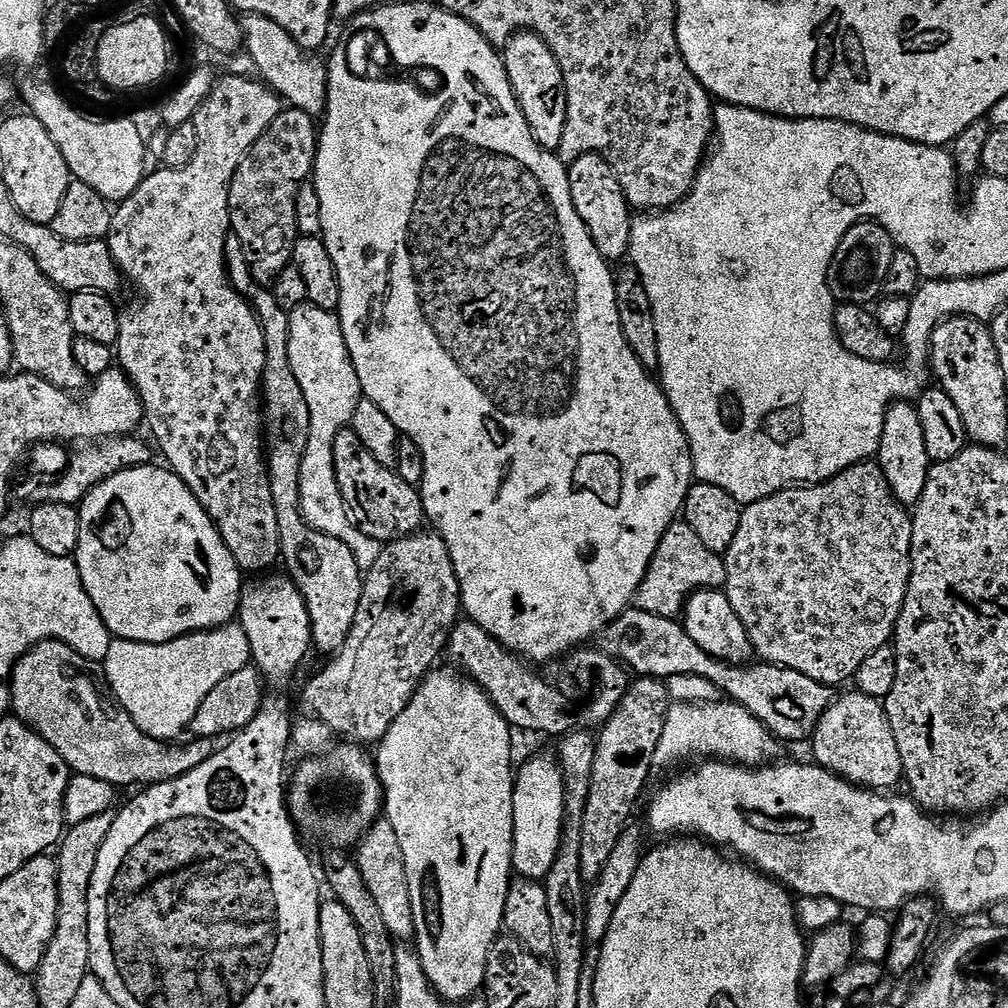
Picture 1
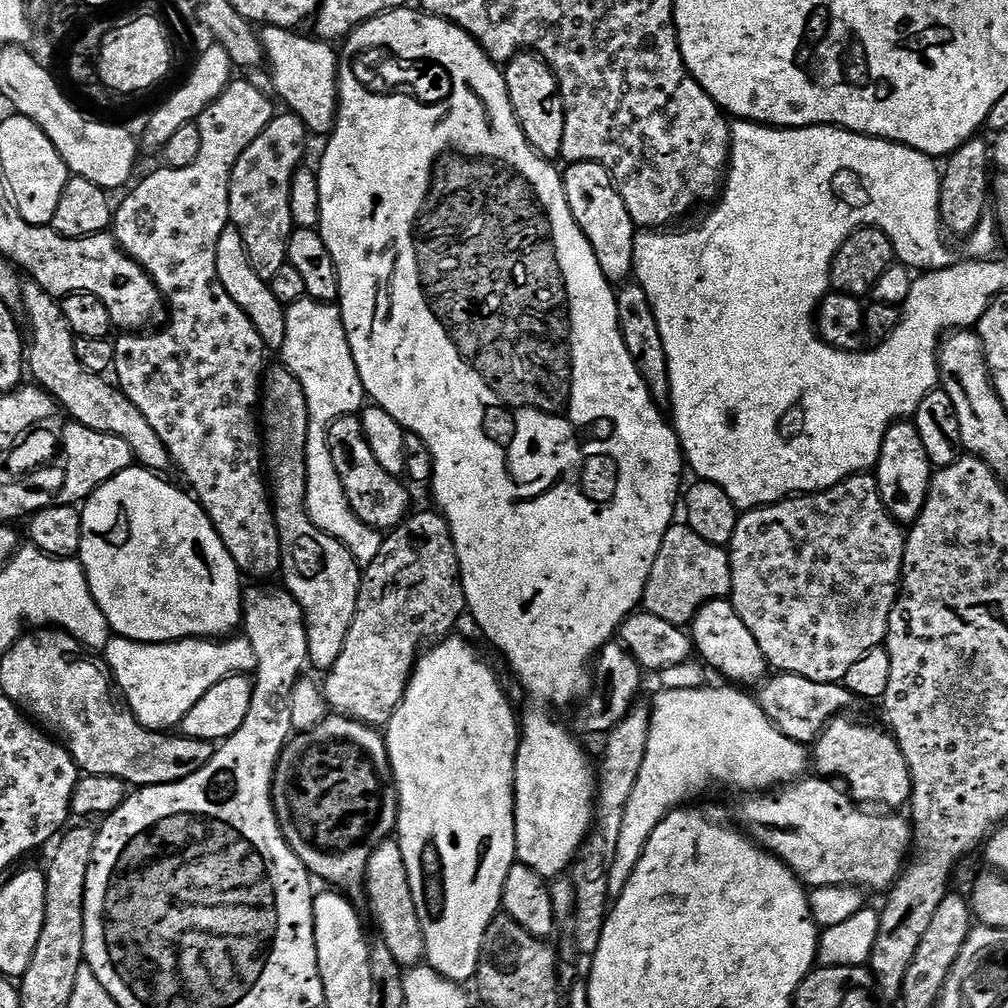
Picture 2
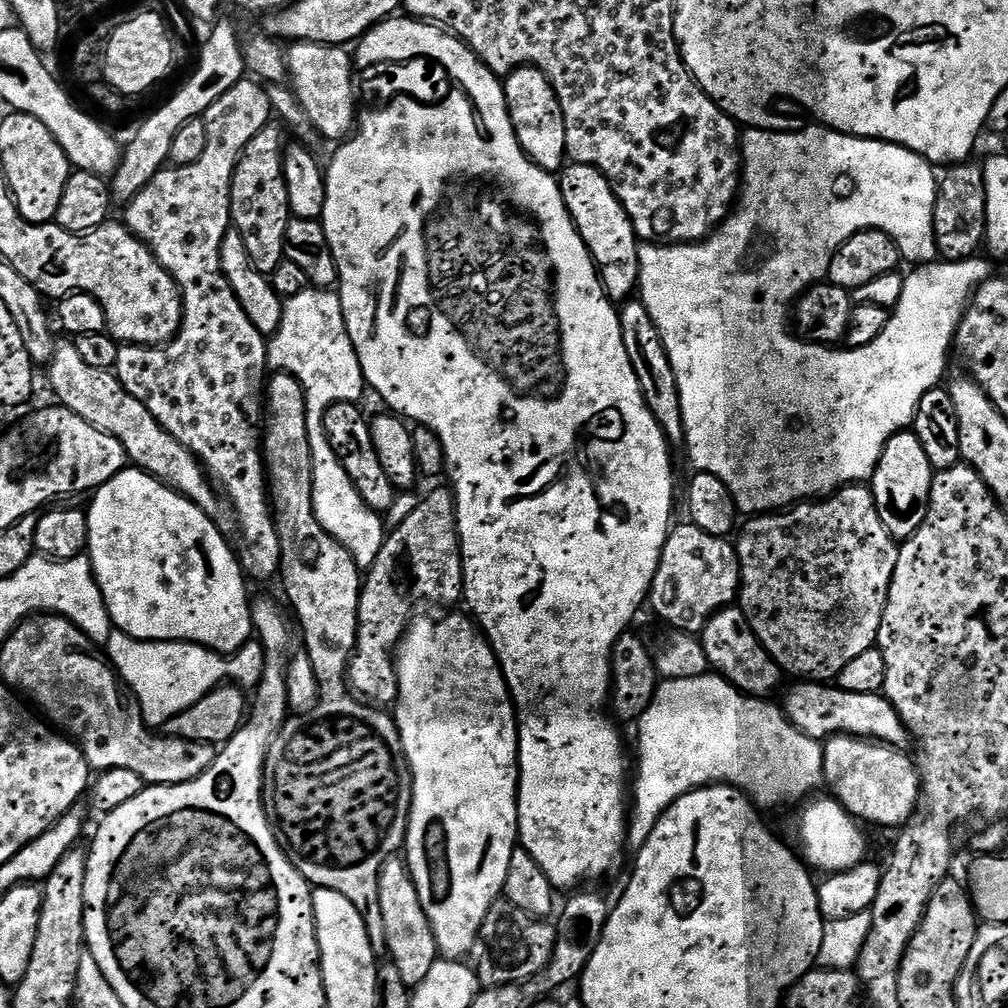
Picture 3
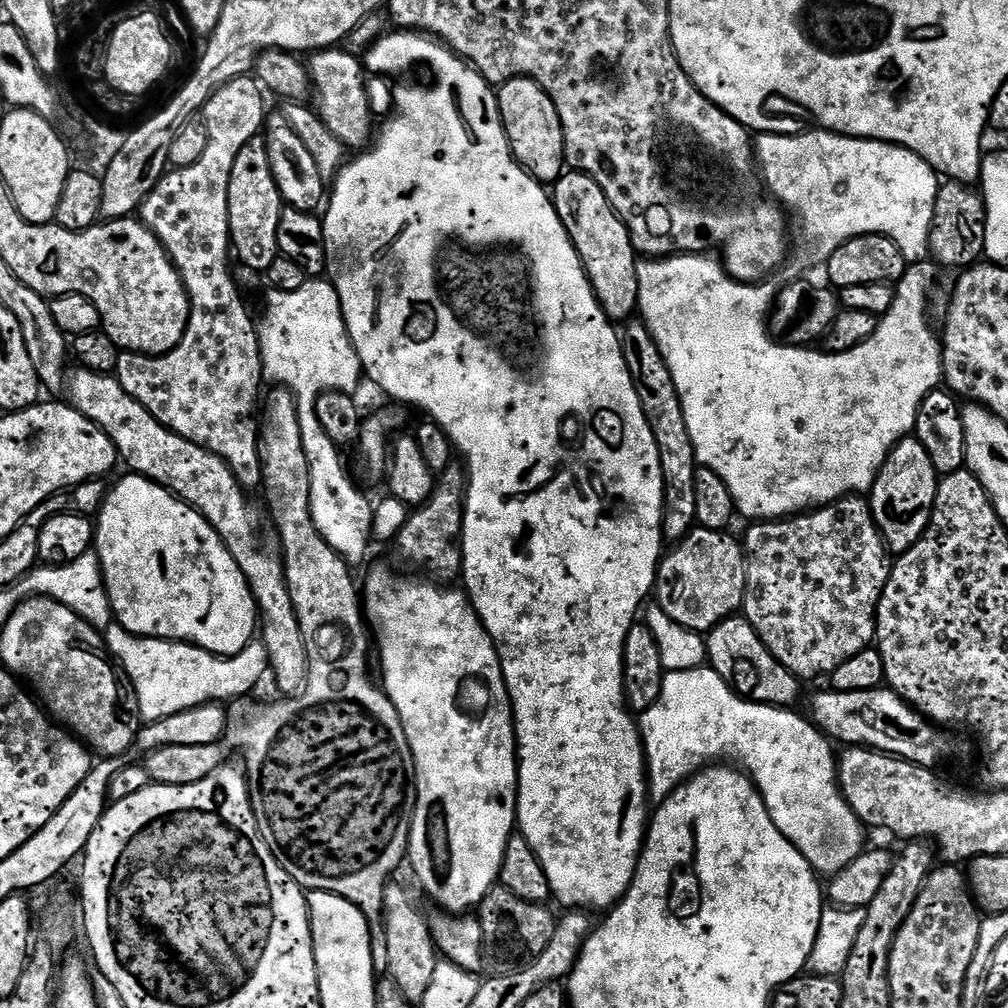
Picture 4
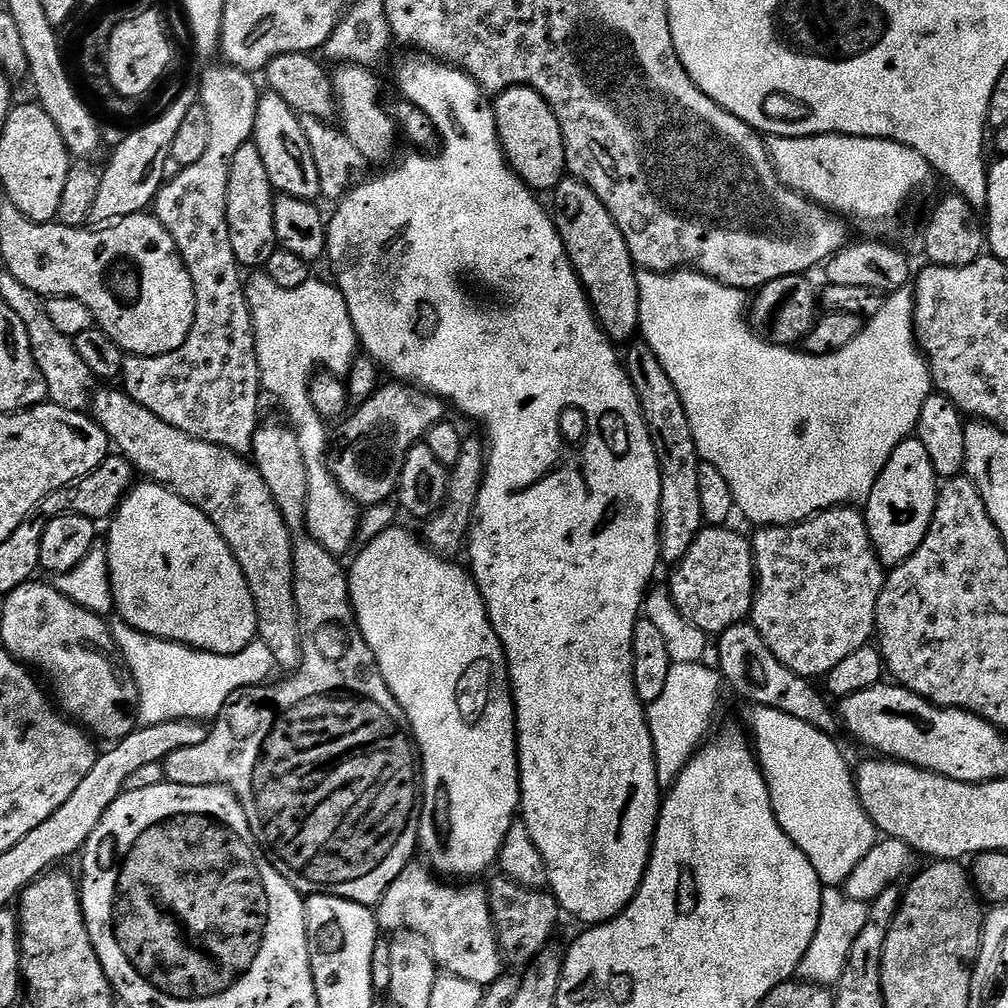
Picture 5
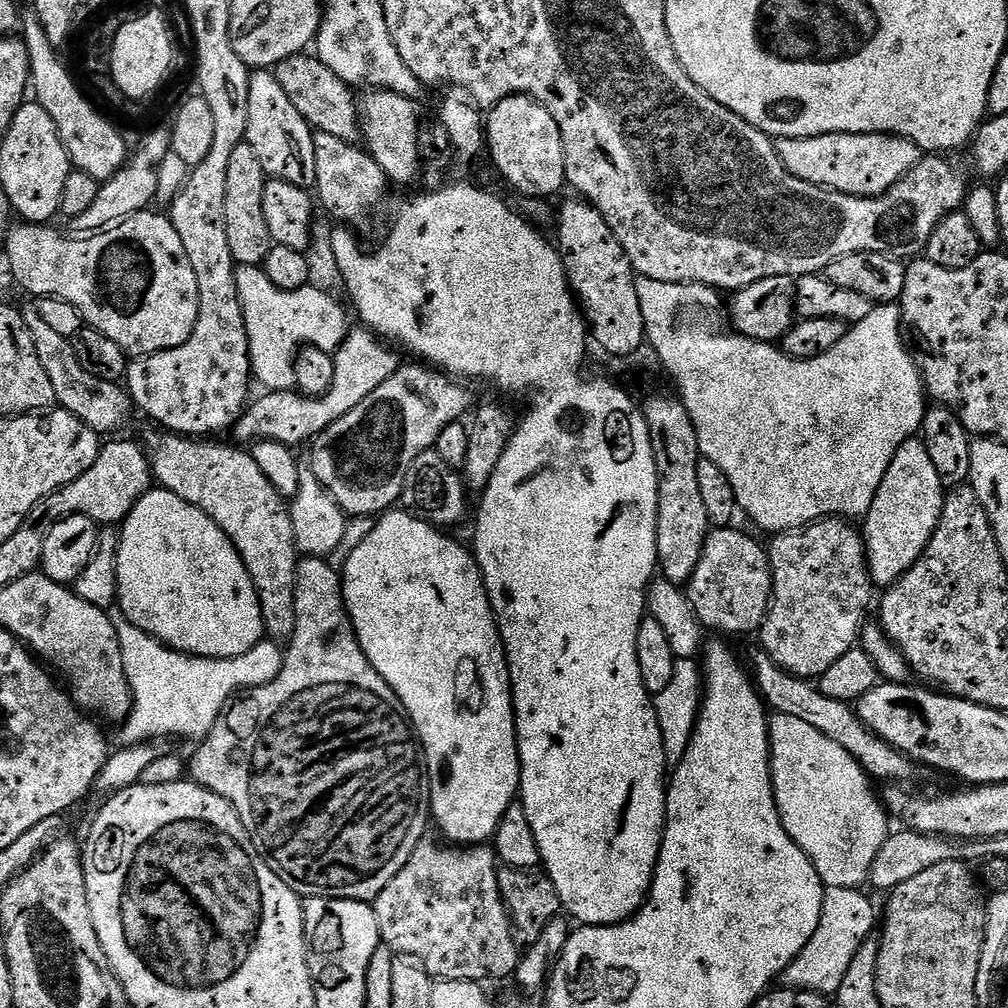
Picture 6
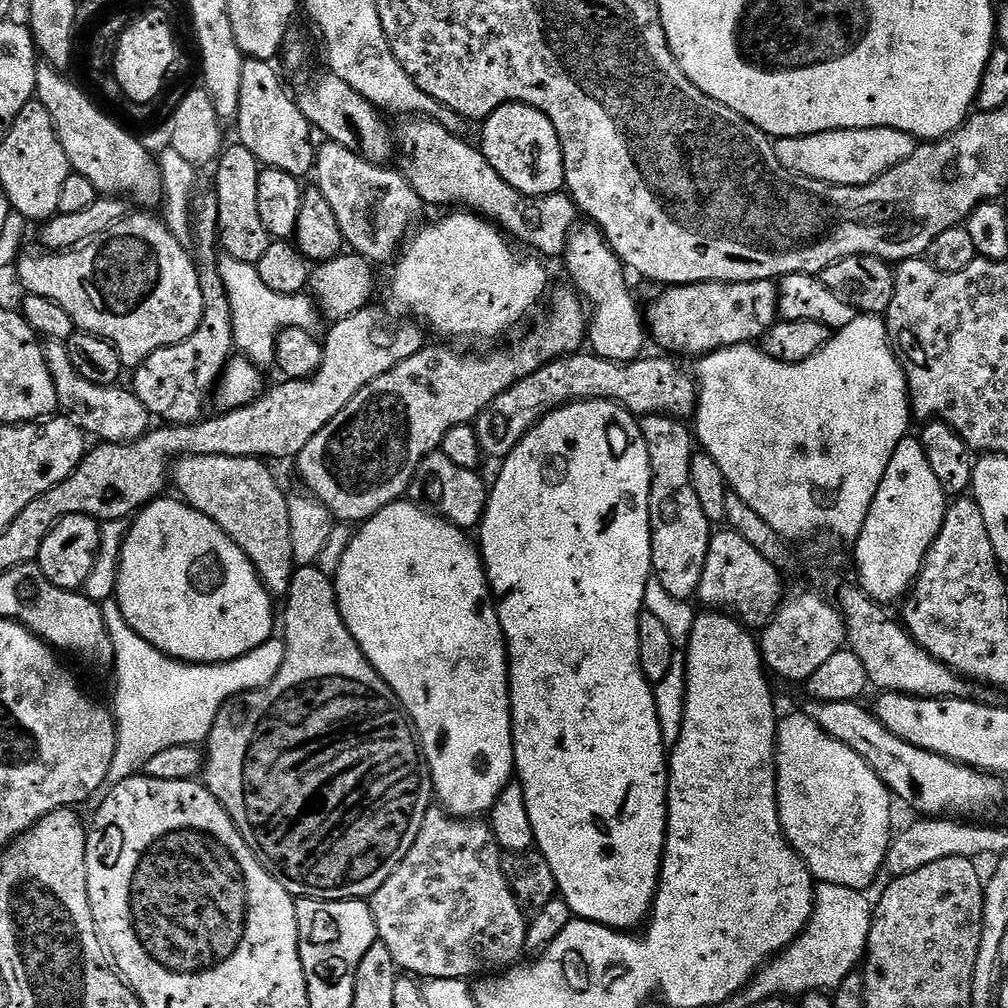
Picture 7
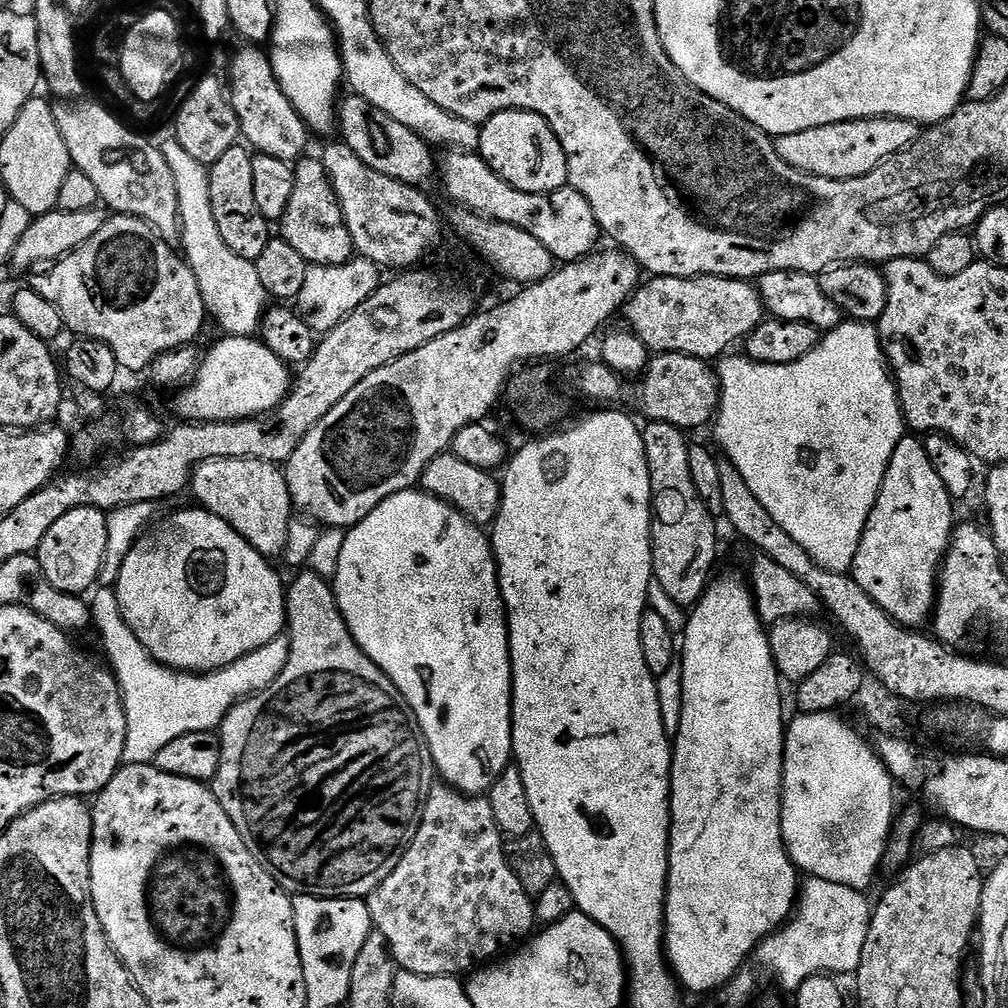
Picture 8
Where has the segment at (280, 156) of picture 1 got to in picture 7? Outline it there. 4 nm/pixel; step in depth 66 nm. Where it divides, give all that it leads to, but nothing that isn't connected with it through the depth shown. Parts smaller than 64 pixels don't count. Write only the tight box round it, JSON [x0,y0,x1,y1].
[214,142,273,265]

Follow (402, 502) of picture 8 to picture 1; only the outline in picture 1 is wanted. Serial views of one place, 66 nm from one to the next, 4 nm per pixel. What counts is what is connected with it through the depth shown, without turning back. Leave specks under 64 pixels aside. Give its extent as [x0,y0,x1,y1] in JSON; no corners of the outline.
[374,670,514,1002]

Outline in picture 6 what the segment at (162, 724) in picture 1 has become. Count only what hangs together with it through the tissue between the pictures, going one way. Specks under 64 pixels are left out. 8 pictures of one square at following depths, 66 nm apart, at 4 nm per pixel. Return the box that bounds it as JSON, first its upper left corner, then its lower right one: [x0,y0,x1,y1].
[110,606,284,746]

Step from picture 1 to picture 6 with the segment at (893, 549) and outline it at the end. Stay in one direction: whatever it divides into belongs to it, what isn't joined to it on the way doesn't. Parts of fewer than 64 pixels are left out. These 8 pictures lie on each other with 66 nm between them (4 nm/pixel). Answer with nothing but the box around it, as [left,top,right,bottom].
[758,518,868,681]

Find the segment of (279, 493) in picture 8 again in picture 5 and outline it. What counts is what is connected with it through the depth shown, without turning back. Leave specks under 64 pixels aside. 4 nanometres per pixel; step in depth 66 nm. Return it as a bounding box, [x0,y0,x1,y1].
[90,387,302,674]

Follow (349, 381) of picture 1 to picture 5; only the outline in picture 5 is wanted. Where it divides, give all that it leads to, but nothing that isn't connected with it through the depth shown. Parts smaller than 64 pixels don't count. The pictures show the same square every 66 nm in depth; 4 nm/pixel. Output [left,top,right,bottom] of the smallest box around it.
[246,270,361,558]

